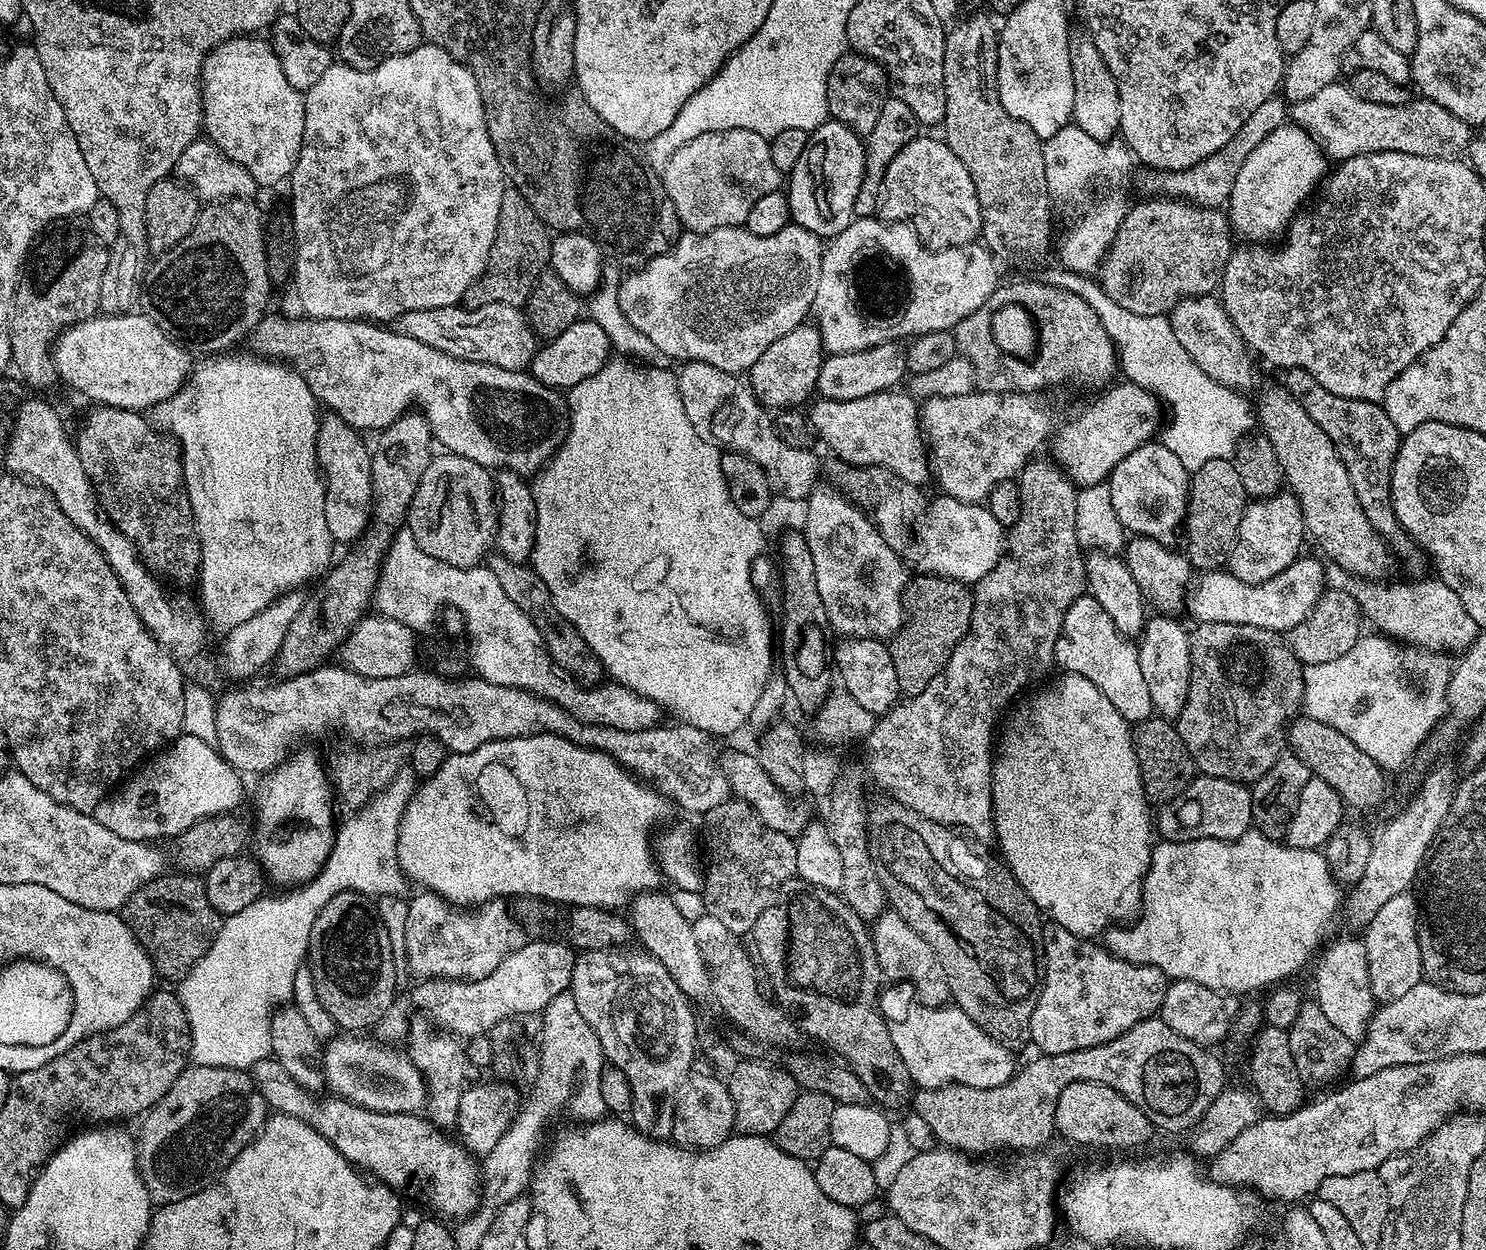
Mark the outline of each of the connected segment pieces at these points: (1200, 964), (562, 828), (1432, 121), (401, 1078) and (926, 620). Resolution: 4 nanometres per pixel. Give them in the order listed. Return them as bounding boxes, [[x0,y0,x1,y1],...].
[[1102,830,1342,994],[397,734,674,906],[1290,82,1470,162],[322,1034,426,1113],[890,574,972,698]]

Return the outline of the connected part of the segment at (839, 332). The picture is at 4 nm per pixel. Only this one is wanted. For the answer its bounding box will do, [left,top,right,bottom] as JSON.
[812,218,998,354]

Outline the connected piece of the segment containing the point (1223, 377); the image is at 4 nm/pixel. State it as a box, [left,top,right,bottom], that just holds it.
[1170,295,1261,394]

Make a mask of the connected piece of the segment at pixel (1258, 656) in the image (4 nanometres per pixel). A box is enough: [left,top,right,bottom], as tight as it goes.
[1174,622,1304,785]

